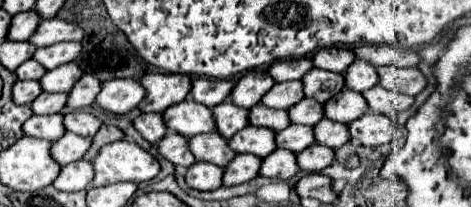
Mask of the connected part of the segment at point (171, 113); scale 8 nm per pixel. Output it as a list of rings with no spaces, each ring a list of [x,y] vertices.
[[[185,99],[185,101],[165,109],[163,121],[171,131],[181,133],[185,137],[215,131],[213,111],[205,105],[197,105],[193,99]]]

